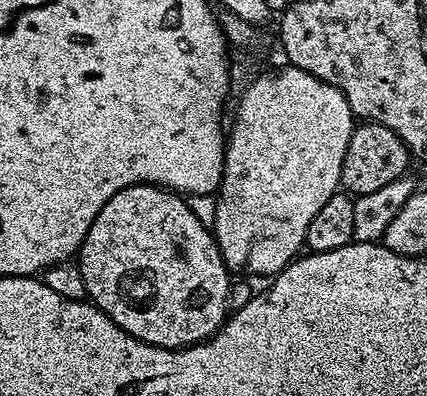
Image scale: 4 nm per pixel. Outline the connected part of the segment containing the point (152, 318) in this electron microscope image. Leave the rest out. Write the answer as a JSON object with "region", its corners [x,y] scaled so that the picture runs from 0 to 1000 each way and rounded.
{"region":[[[328,465],[323,470],[297,470],[293,477],[272,485],[244,515],[237,535],[227,535],[199,606],[185,621],[180,669],[190,687],[190,707],[199,707],[204,753],[230,773],[237,788],[246,788],[246,798],[255,798],[265,808],[265,818],[274,818],[293,838],[302,838],[302,848],[311,848],[340,869],[358,869],[398,884],[419,884],[426,874],[457,874],[459,866],[478,864],[482,854],[494,854],[496,846],[511,838],[513,826],[522,821],[534,801],[532,742],[539,737],[546,702],[529,667],[522,664],[522,649],[513,634],[513,619],[504,611],[501,588],[471,566],[452,535],[443,530],[436,497],[386,480],[379,470]]]}

